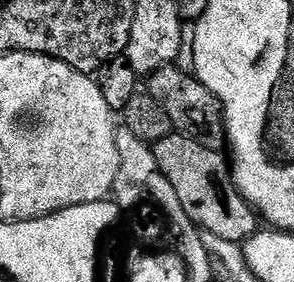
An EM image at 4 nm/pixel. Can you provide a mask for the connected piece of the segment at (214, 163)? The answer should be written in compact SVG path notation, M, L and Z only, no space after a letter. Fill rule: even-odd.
M176 130L152 145L152 150L155 162L159 162L159 170L163 170L163 178L175 186L179 206L183 206L187 218L191 218L201 232L215 234L215 238L223 238L223 242L243 245L259 231L258 214L238 190L230 161L226 157L224 160L221 152L211 150Z

